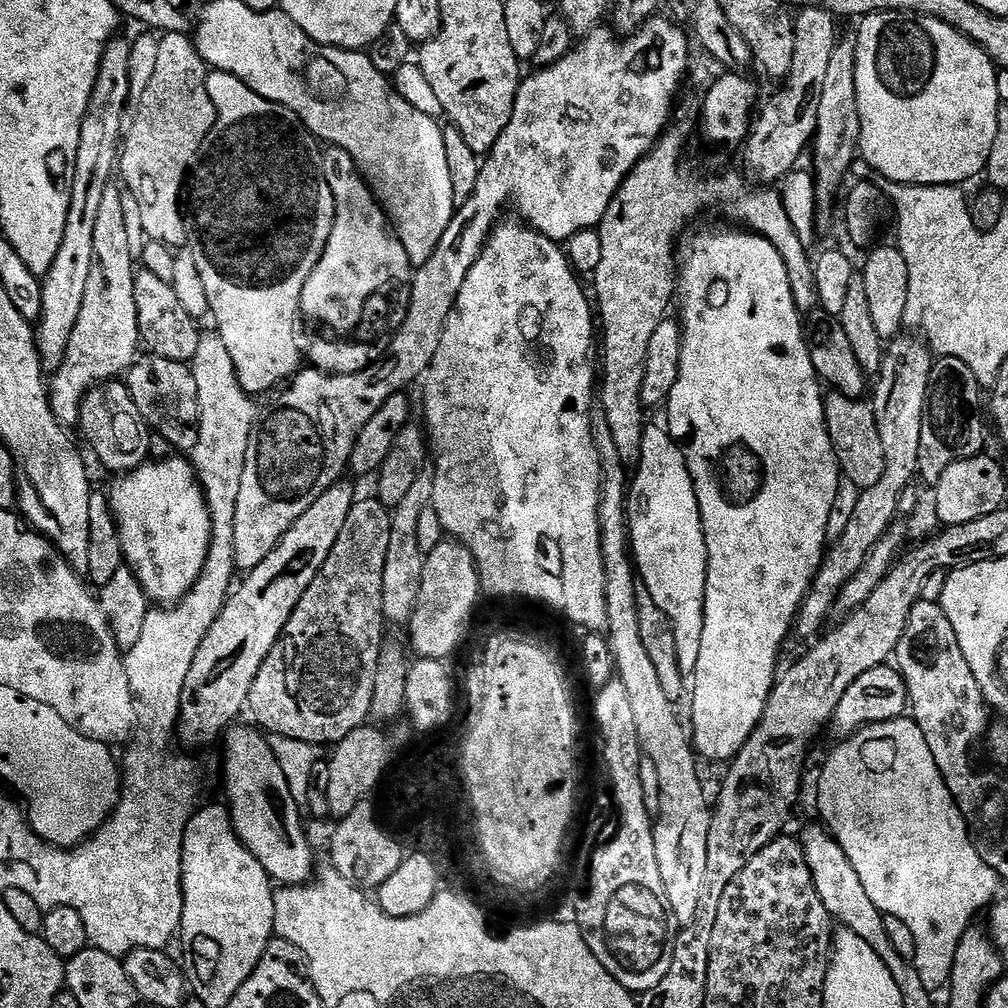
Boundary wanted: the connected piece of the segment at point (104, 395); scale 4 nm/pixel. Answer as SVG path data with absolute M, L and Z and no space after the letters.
M119 379L97 383L96 387L86 393L80 407L78 432L88 439L93 454L112 471L112 474L133 472L139 464L149 459L148 447L153 440L149 425L144 423L127 383Z

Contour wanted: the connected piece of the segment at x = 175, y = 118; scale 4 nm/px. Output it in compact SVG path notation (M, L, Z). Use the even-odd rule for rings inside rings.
M165 32L159 37L158 63L154 75L143 91L138 105L134 126L123 137L118 172L126 183L127 191L138 198L138 210L142 210L142 226L149 241L169 244L172 250L180 250L188 243L188 228L182 215L182 189L202 142L210 134L216 121L216 107L208 89L209 67L198 54L193 37L183 32Z

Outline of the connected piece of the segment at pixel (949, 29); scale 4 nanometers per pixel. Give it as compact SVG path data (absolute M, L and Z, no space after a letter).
M907 10L891 12L872 12L859 21L860 33L854 36L856 41L856 73L854 82L858 90L858 114L860 115L859 155L884 180L892 180L896 184L950 184L959 186L976 175L983 173L988 166L990 150L994 146L994 138L998 138L998 69L992 59L983 52L970 38L966 38L954 26L942 22L933 16Z

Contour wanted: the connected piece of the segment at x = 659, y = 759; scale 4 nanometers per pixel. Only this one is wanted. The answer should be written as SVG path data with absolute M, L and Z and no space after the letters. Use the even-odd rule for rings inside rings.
M596 414L592 417L592 434L596 438L596 449L600 455L600 465L602 466L602 486L600 487L600 505L598 506L598 518L600 519L600 541L602 542L602 566L606 574L606 614L608 615L608 627L606 635L610 642L610 650L616 659L616 676L622 682L622 686L626 686L626 694L630 698L630 707L634 714L634 726L638 726L638 738L640 739L640 746L643 755L650 758L650 762L654 762L655 768L658 770L659 785L661 787L661 806L658 809L658 816L654 819L652 825L652 833L654 834L654 850L658 854L658 871L662 873L662 883L666 886L666 898L670 901L670 910L676 916L677 925L683 926L690 922L690 918L694 918L695 911L698 910L698 898L702 895L702 881L706 878L706 842L710 838L710 822L712 821L712 808L710 807L710 800L704 797L704 784L700 781L700 772L696 769L696 760L698 761L698 753L690 739L689 729L680 721L680 716L676 713L677 705L670 701L662 690L661 683L658 680L658 673L654 670L653 660L650 659L648 651L645 649L645 644L642 643L641 631L638 630L638 613L637 613L637 599L635 597L635 588L638 583L638 573L634 567L632 553L630 551L630 537L628 535L628 489L630 487L630 478L626 471L626 465L620 459L618 454L618 446L614 446L614 438L610 434L610 426L606 422L603 414Z

